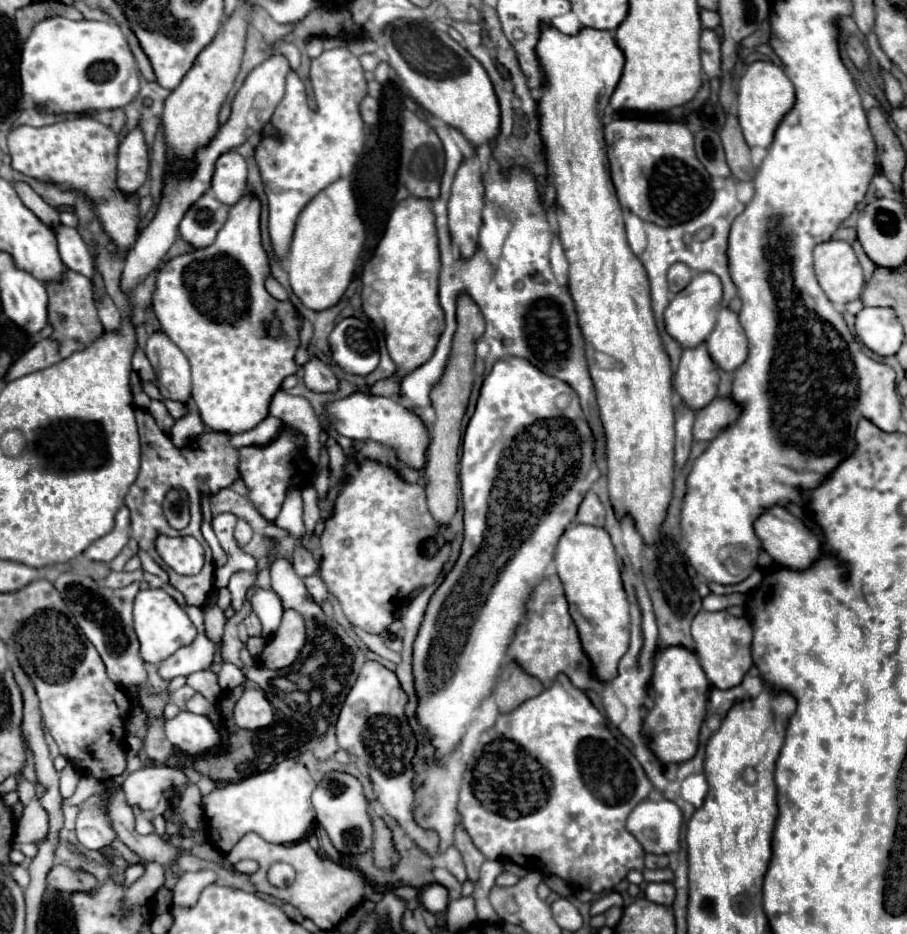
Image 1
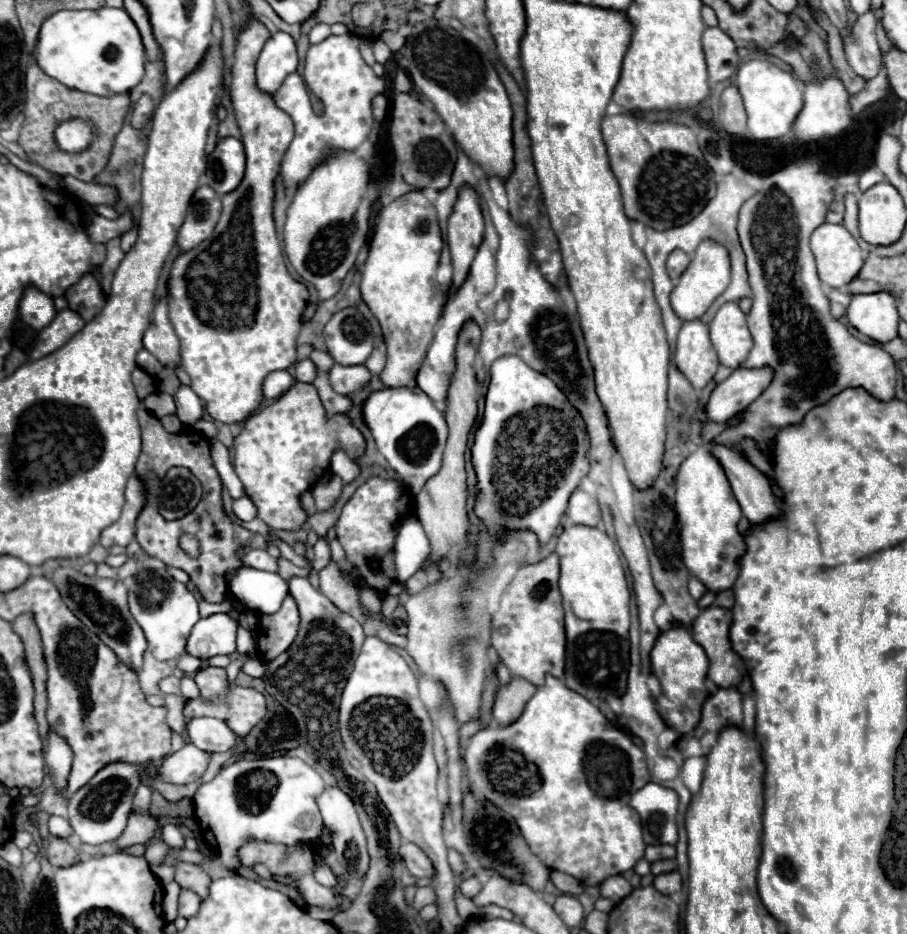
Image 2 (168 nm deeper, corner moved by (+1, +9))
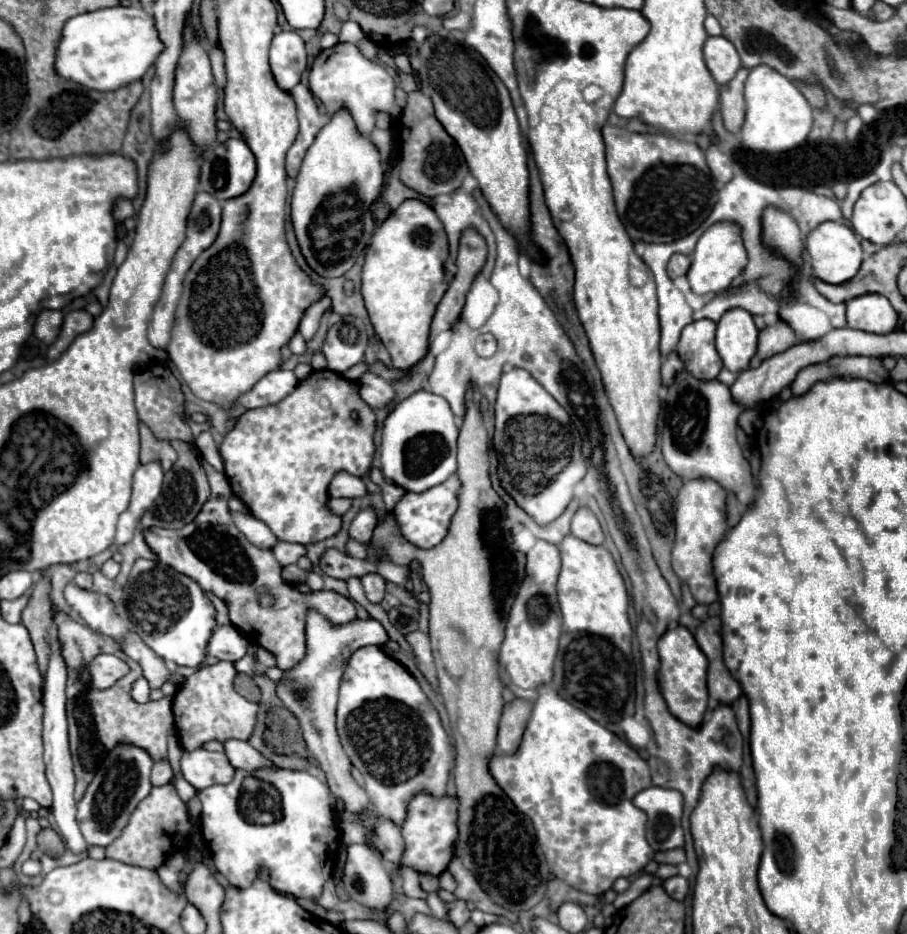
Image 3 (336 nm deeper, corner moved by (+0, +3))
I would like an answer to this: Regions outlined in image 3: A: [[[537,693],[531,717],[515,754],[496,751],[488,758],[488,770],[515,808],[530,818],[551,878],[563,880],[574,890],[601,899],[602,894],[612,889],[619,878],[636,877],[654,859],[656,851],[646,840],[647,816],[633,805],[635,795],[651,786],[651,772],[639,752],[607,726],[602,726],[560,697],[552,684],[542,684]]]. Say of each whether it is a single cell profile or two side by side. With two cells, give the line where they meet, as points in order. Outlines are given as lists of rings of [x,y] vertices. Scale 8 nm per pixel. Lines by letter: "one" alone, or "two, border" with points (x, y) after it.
A: one

